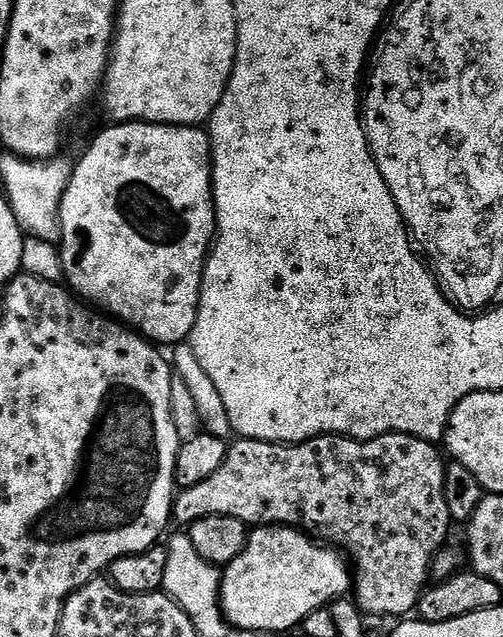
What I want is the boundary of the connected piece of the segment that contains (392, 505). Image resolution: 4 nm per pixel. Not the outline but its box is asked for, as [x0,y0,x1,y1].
[172,433,451,619]

